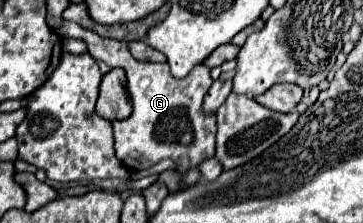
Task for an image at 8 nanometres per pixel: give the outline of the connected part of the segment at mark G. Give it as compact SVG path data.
M65 21L63 23L63 31L59 31L61 37L73 37L73 39L83 39L89 45L89 53L93 59L105 61L109 67L121 67L127 73L127 93L133 105L133 113L123 119L123 121L113 121L113 131L115 131L115 153L117 159L129 170L149 169L151 165L159 163L161 159L171 159L177 167L177 171L183 175L189 169L195 169L199 163L203 163L205 159L211 159L215 155L215 115L203 115L201 113L201 103L205 93L209 91L213 79L209 77L209 69L205 65L199 65L191 71L191 75L187 75L187 79L175 79L169 73L167 63L143 63L137 61L131 53L125 41L115 41L115 39L105 39L99 37L97 33L79 27L77 23Z

